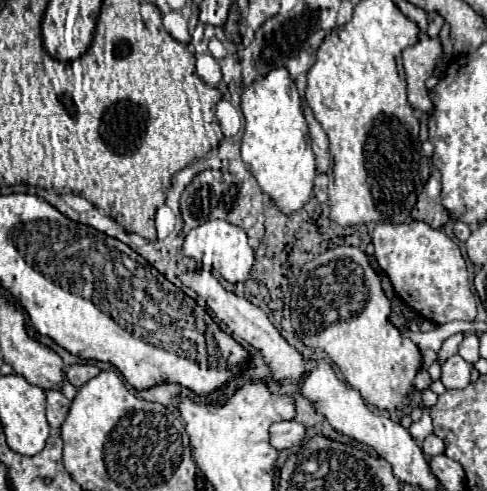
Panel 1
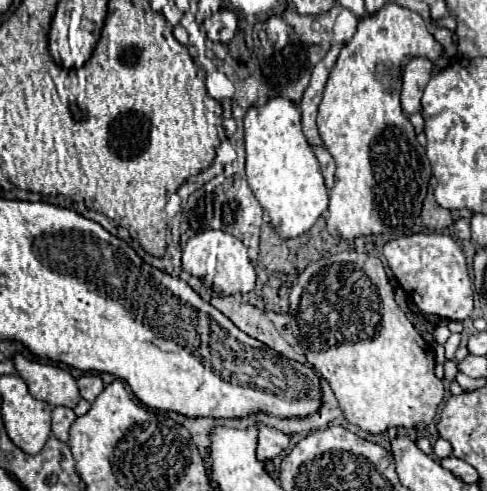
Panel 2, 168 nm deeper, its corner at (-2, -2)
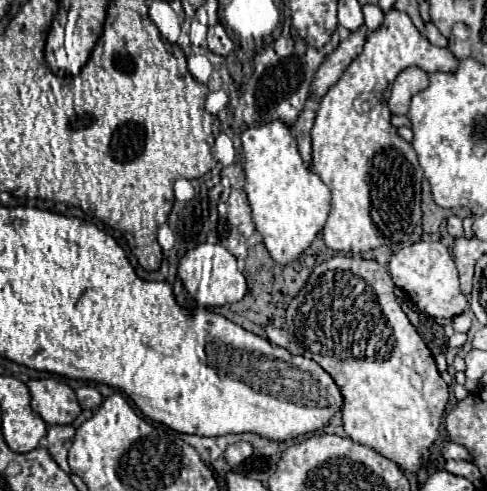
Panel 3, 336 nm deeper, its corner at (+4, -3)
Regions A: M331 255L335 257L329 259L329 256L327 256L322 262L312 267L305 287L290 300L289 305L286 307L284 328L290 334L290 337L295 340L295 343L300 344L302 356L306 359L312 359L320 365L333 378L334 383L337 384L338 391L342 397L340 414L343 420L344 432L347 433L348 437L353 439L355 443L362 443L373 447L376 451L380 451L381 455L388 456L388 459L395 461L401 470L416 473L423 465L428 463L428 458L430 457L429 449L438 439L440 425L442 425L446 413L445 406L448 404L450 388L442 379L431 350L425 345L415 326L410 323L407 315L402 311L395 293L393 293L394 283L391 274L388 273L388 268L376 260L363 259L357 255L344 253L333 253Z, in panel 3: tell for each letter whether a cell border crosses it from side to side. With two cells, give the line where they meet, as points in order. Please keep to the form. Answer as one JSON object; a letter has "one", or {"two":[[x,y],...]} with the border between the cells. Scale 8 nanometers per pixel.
{"A":"one"}

